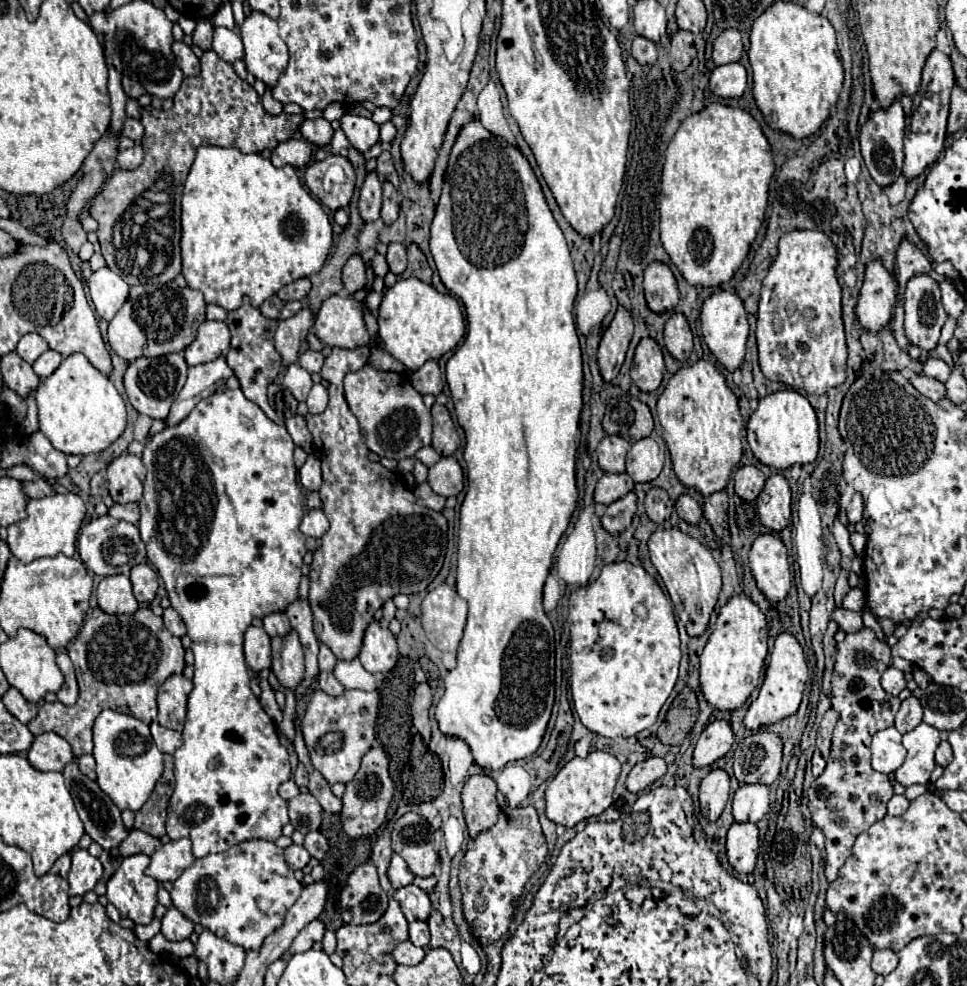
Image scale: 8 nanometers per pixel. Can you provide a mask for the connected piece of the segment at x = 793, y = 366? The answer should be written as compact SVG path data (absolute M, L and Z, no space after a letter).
M795 229L779 239L777 257L761 285L755 331L761 371L767 379L803 389L811 395L827 393L845 381L847 343L837 261L833 241L821 231Z

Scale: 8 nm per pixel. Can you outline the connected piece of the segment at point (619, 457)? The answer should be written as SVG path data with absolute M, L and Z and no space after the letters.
M617 435L603 437L603 441L597 447L599 467L607 473L623 473L627 449L629 449L629 443L623 437L617 437Z

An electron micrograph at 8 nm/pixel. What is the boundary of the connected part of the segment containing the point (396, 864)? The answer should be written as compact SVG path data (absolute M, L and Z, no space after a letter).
M393 853L393 857L391 857L391 865L389 865L389 869L387 869L387 877L389 877L393 889L401 889L401 887L409 885L409 883L413 881L415 875L409 871L407 863L403 861L403 857L397 855L397 853Z

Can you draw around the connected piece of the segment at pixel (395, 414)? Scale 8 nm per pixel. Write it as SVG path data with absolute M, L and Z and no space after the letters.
M365 365L345 375L345 399L359 421L365 445L379 457L399 461L403 457L415 457L419 449L431 445L431 411L407 377L391 371L375 371Z

